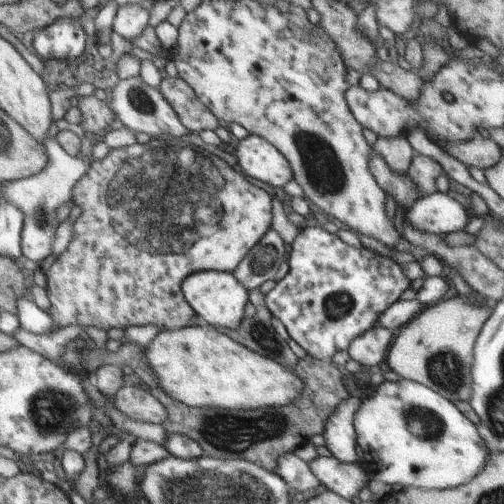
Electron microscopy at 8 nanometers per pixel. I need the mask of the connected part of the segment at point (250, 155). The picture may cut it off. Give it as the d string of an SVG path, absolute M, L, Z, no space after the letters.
M249 134L236 144L236 153L238 164L242 167L240 171L252 178L258 178L270 186L283 188L283 186L293 179L293 172L287 158L264 137L256 134Z

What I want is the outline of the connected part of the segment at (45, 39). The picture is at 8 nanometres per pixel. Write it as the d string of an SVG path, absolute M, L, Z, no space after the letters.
M61 18L36 31L29 40L42 58L69 61L85 52L87 38L81 20Z

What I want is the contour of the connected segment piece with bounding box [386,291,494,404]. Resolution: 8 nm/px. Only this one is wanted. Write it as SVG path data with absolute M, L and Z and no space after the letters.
M474 291L473 296L477 305L471 305L470 301L464 301L460 296L453 297L423 309L405 324L394 336L387 352L386 360L392 372L431 388L454 404L458 401L469 402L472 396L473 348L494 308L493 302L478 291Z

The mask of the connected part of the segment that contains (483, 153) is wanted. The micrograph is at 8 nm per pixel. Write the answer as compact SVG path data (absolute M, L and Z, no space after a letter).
M476 134L472 140L458 142L457 145L448 145L442 143L439 139L430 140L438 143L445 151L461 160L468 168L478 167L478 169L484 171L496 165L502 158L502 148L493 139L484 138L481 134Z

